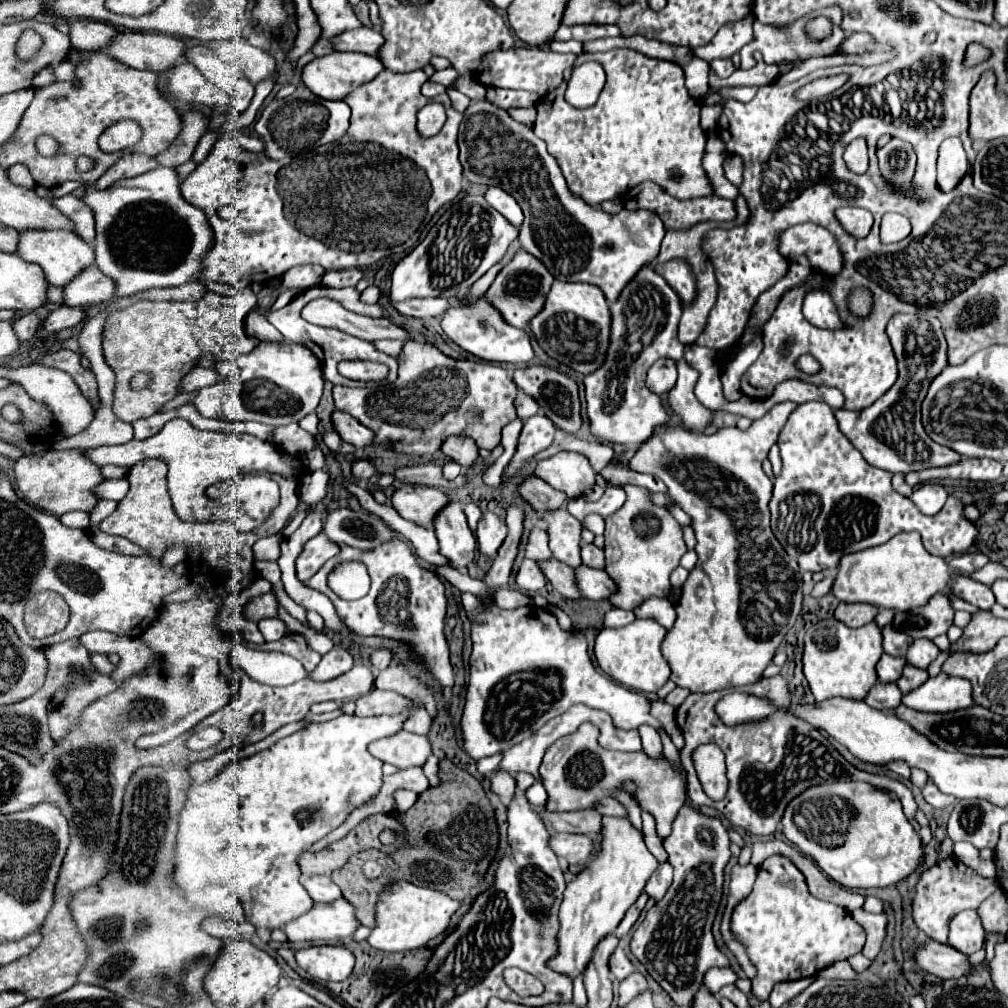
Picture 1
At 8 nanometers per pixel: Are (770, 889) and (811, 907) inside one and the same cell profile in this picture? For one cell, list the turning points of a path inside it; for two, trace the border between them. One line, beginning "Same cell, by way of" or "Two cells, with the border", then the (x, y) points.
Same cell, by way of (799, 901)

